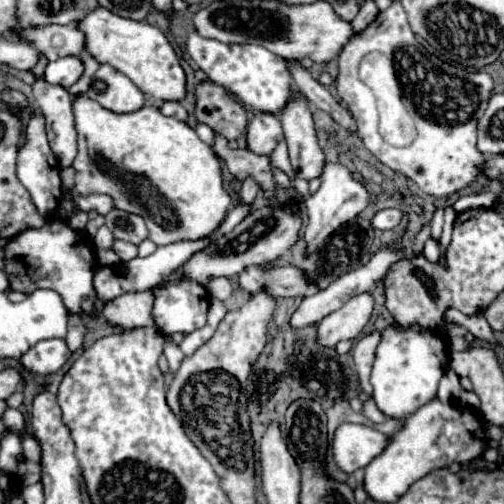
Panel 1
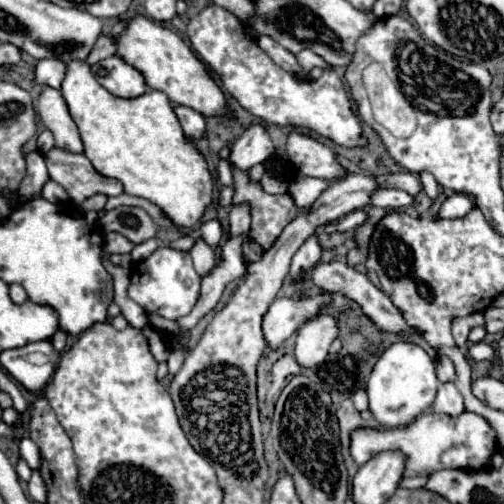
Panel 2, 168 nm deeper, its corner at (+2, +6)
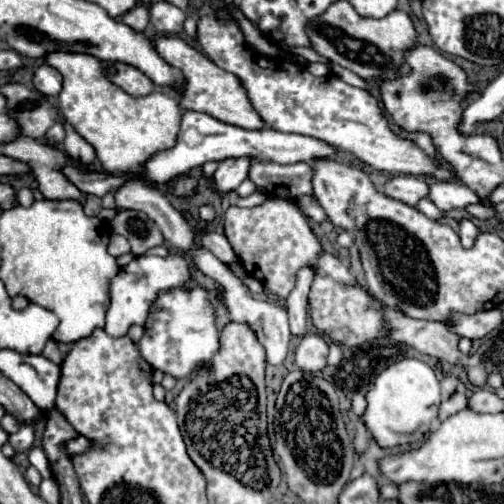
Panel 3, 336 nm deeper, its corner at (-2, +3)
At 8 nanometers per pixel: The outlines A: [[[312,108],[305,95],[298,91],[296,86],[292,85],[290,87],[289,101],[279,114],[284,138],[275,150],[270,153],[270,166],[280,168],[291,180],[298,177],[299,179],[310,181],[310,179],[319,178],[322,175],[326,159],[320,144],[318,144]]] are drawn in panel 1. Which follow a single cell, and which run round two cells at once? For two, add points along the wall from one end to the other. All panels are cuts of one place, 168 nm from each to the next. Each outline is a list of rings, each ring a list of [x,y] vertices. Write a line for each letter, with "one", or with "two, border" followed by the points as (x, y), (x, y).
A: two, border (283, 138), (288, 158), (294, 177)

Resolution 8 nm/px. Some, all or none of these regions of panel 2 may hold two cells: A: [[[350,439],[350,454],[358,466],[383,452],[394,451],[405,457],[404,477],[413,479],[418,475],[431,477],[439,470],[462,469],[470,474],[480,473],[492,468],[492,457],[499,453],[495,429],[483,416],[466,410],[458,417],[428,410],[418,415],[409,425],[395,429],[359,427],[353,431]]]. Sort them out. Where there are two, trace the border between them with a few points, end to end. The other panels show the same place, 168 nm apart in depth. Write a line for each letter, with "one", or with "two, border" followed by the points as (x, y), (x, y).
A: one

